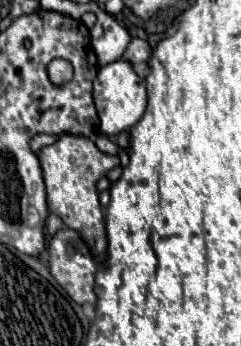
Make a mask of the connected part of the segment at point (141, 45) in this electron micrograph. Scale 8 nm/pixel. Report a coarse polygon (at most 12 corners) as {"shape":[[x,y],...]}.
{"shape":[[134,38],[124,60],[144,64],[152,56],[146,40]]}

